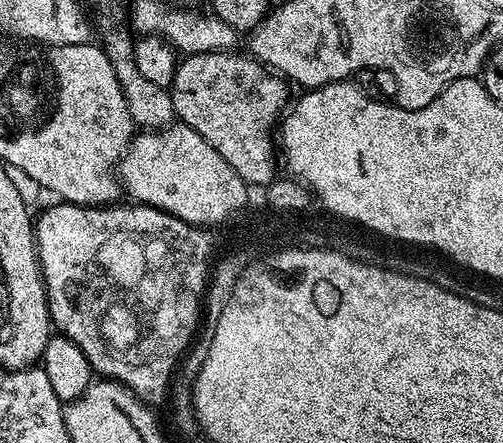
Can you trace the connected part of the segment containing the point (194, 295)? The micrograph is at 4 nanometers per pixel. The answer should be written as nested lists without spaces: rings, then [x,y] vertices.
[[[55,202],[52,208],[45,209],[34,221],[35,247],[39,249],[39,266],[43,269],[43,285],[47,287],[47,305],[51,311],[54,331],[68,336],[77,346],[81,346],[85,358],[89,358],[89,366],[96,377],[124,384],[138,400],[148,406],[156,406],[155,404],[161,403],[162,400],[164,403],[168,399],[177,361],[191,348],[201,324],[201,309],[205,304],[205,289],[209,284],[209,265],[213,260],[211,236],[207,233],[210,231],[204,230],[200,225],[186,224],[181,218],[157,210],[148,204],[123,203],[116,202],[110,206],[89,208],[82,204]]]

